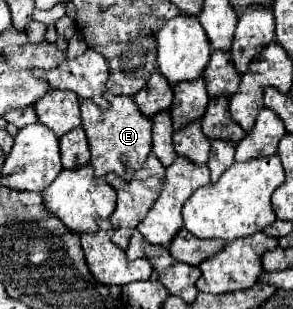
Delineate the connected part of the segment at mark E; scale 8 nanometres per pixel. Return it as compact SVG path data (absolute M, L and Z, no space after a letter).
M110 95L110 109L106 111L102 111L90 101L82 101L80 111L82 111L82 129L86 131L92 151L90 165L94 167L94 173L98 177L116 173L124 181L128 181L132 173L144 165L146 157L152 151L152 121L142 117L132 97L124 97L124 95Z

